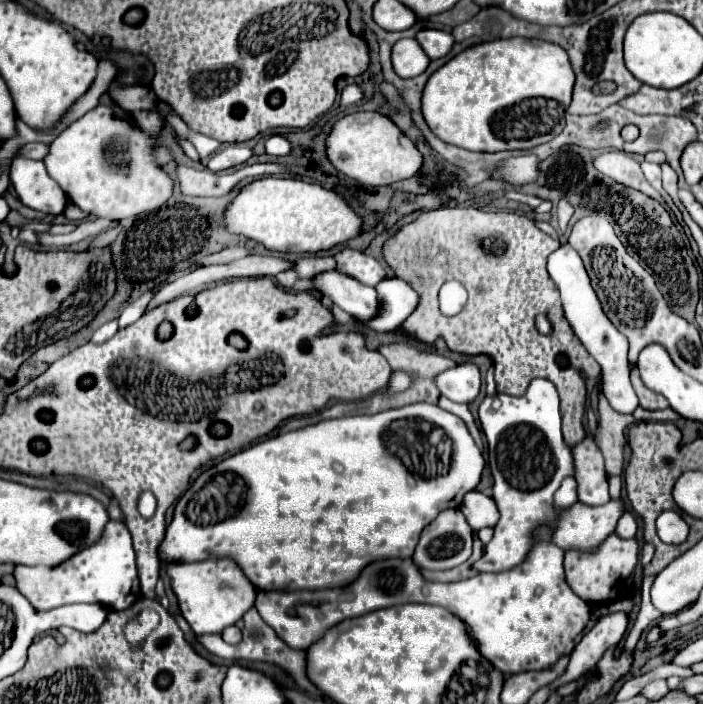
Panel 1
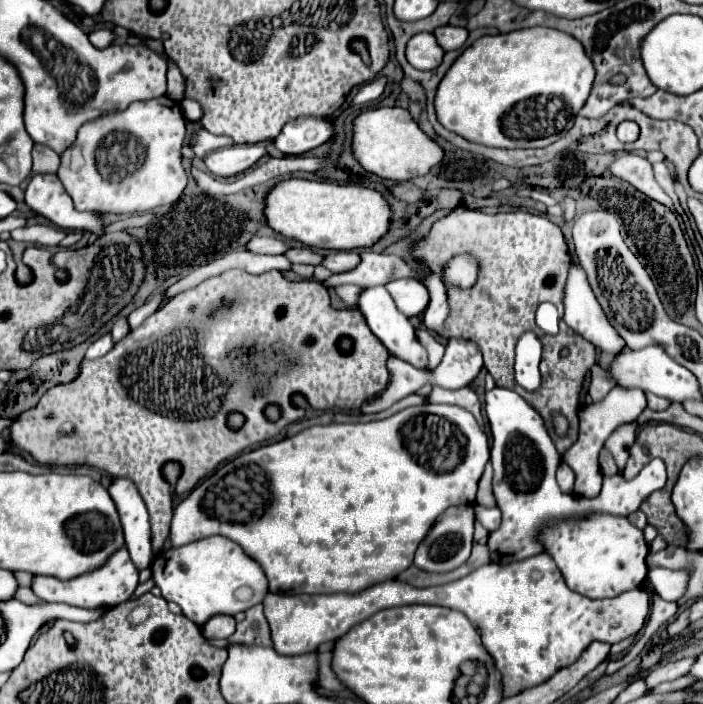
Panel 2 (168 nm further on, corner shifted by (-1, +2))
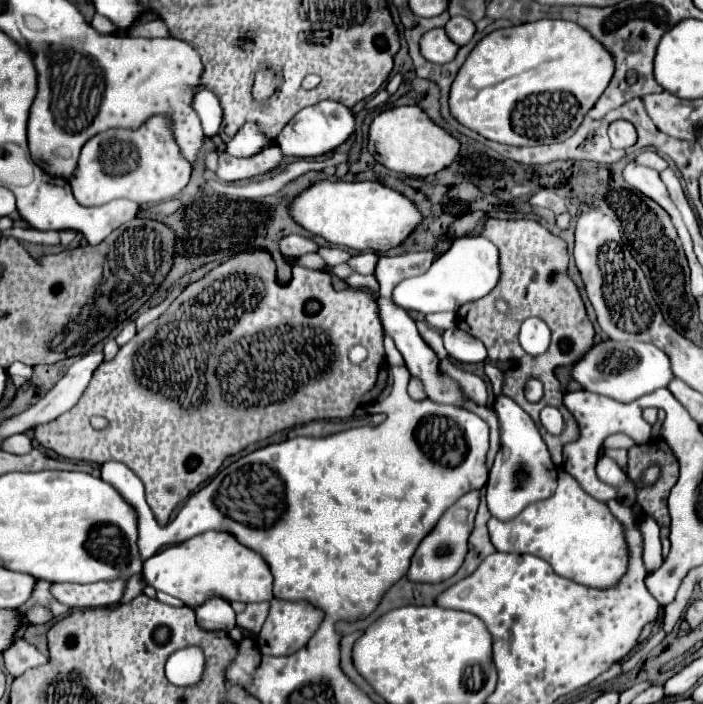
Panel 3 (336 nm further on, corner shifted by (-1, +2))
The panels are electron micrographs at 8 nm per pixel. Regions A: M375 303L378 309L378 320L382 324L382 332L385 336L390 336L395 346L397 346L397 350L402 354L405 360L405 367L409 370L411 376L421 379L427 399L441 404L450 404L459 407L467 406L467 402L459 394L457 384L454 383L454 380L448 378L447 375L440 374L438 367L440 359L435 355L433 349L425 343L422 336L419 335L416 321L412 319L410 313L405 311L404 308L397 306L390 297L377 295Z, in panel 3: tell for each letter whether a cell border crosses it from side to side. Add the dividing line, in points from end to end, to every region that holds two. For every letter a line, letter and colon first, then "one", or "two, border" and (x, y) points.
A: one

